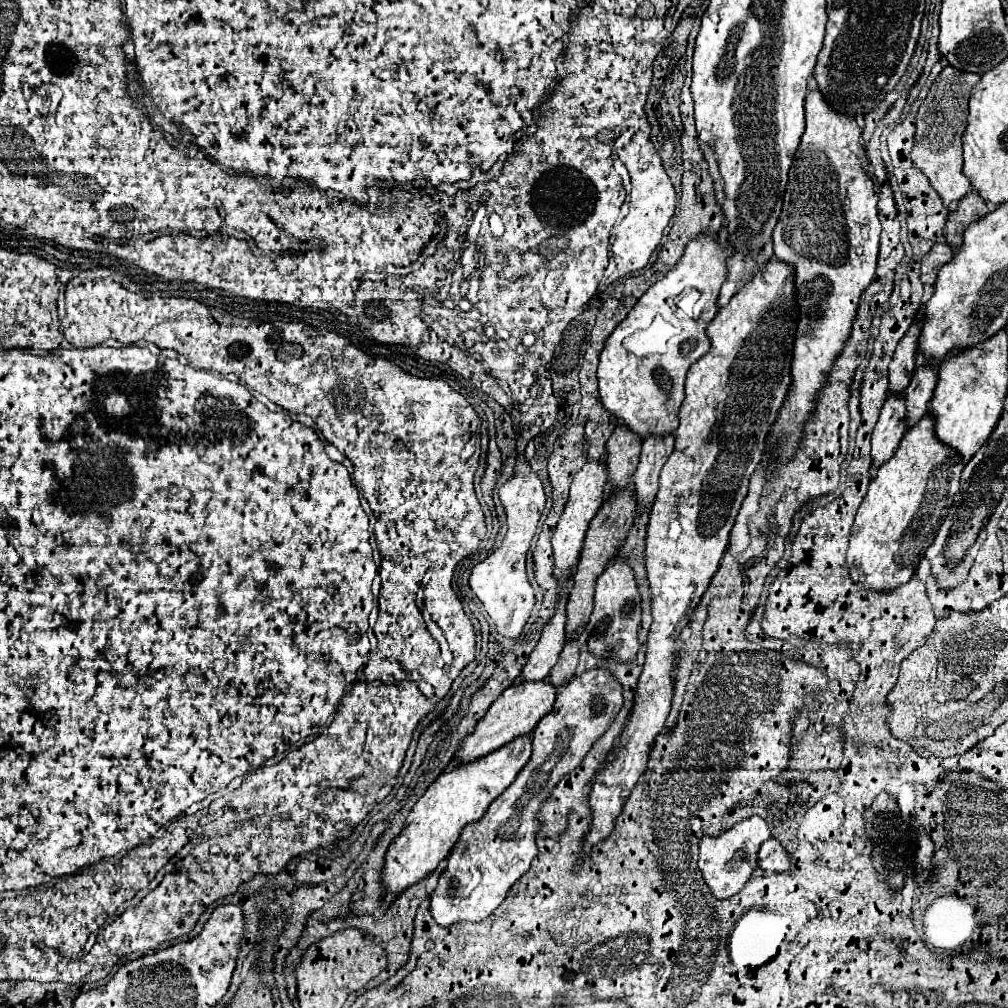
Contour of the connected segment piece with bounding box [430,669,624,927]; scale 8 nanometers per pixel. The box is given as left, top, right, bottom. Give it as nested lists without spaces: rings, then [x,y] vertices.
[[[604,669],[584,671],[582,675],[576,675],[574,679],[570,679],[558,691],[554,709],[546,717],[542,717],[540,723],[536,725],[536,729],[532,731],[534,749],[532,749],[530,761],[524,765],[524,769],[520,771],[516,781],[496,801],[492,801],[488,811],[484,813],[484,817],[480,821],[464,827],[458,843],[454,845],[452,853],[448,855],[448,865],[438,879],[438,887],[434,889],[432,901],[430,901],[430,911],[432,911],[432,917],[438,925],[450,927],[450,925],[460,923],[460,921],[482,921],[506,899],[508,889],[530,869],[532,859],[538,855],[538,847],[536,847],[538,821],[536,821],[536,815],[540,811],[540,805],[552,793],[554,785],[564,775],[568,775],[570,771],[574,771],[578,767],[578,763],[590,751],[594,741],[600,739],[608,731],[608,727],[616,719],[622,703],[624,703],[624,699],[622,699],[620,681],[610,671],[604,671]]]

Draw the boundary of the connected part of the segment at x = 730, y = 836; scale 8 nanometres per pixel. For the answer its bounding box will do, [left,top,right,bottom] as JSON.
[698,815,770,899]

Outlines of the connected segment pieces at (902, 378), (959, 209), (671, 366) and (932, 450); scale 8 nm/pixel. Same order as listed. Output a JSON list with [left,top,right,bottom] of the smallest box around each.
[[888,321,920,395],[944,191,988,251],[598,233,734,437],[846,415,964,591]]

